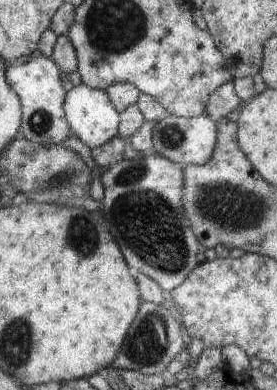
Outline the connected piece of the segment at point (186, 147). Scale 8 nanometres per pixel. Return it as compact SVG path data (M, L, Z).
M205 114L190 118L167 115L154 122L151 133L152 151L157 153L159 157L163 157L163 159L167 159L167 161L180 167L191 164L200 166L209 161L209 157L215 149L216 129L214 120Z

